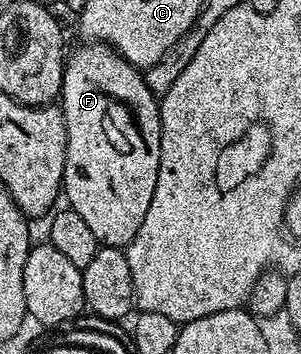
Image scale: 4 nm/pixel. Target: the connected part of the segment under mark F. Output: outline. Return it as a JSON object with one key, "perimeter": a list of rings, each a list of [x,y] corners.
{"perimeter":[[[84,42],[81,48],[71,49],[64,66],[64,85],[58,97],[58,107],[64,114],[66,122],[66,166],[62,196],[67,207],[73,208],[80,215],[86,226],[90,226],[94,238],[105,248],[124,248],[138,234],[138,226],[142,226],[142,218],[146,218],[146,209],[150,206],[150,198],[154,198],[154,186],[160,173],[160,101],[148,89],[144,81],[144,72],[135,68],[129,60],[122,58],[120,53],[107,42]]]}

